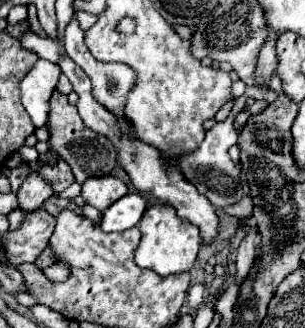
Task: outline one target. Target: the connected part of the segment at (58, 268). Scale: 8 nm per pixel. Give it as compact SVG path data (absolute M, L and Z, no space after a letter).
M59 263L59 265L51 265L45 269L45 275L51 279L51 281L65 281L71 272L67 269L65 263Z

